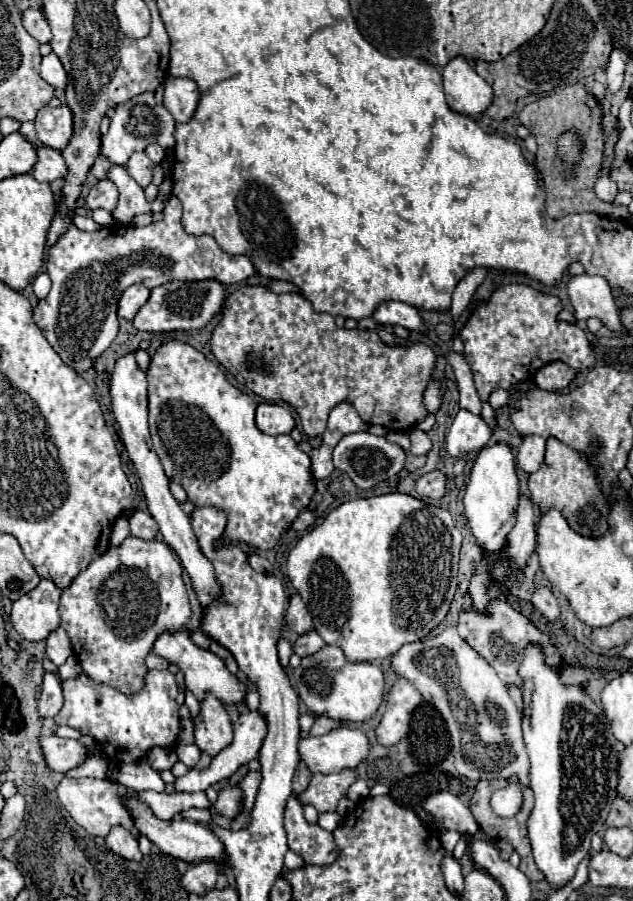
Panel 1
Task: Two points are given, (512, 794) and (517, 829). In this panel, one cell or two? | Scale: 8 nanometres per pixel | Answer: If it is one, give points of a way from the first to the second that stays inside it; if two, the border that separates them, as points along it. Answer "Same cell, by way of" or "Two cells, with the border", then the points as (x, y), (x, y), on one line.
Two cells, with the border (506, 780), (503, 788), (492, 792), (490, 800), (491, 809), (500, 818), (511, 818), (518, 814), (524, 801), (523, 788)

